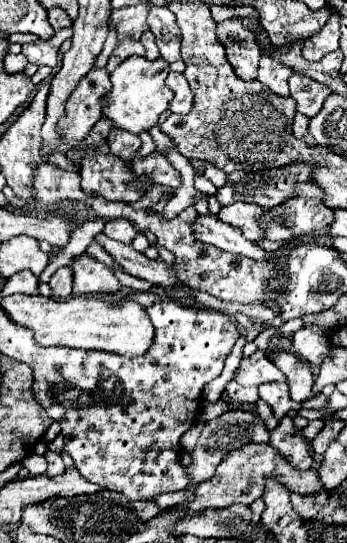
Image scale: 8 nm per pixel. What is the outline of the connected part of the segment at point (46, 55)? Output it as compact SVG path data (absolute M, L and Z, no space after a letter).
M72 28L56 30L50 40L38 40L38 42L32 42L32 44L24 44L22 46L22 54L28 58L30 64L55 67L60 44L66 38L72 38Z

